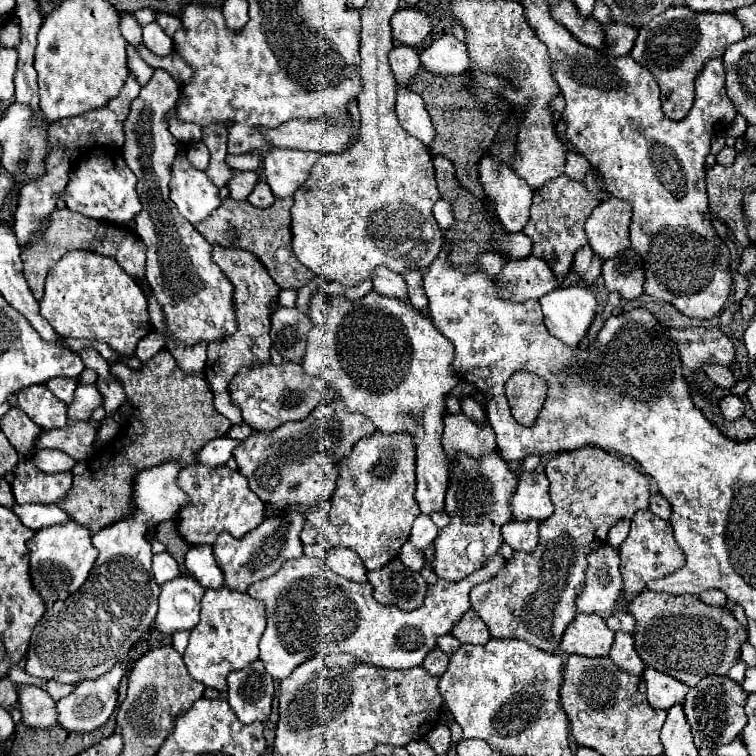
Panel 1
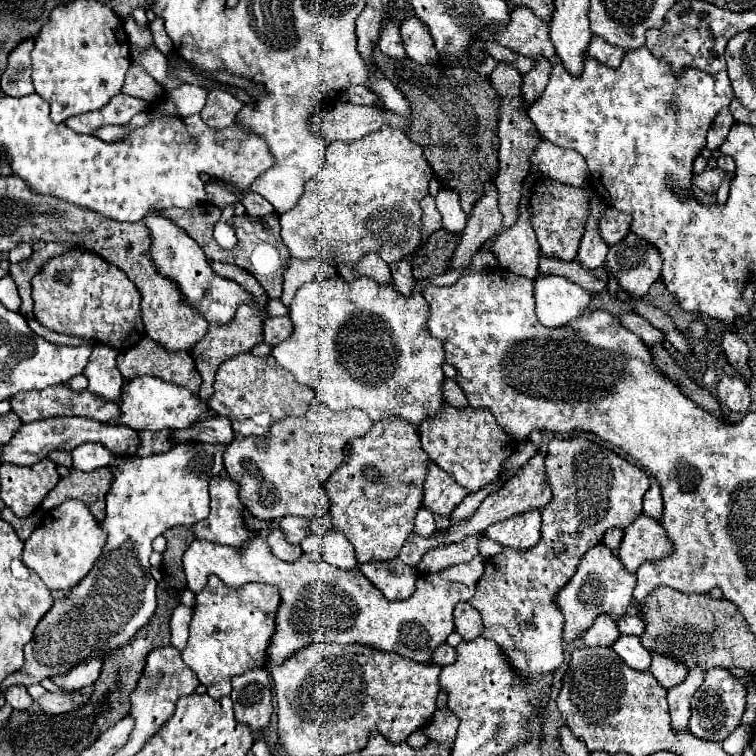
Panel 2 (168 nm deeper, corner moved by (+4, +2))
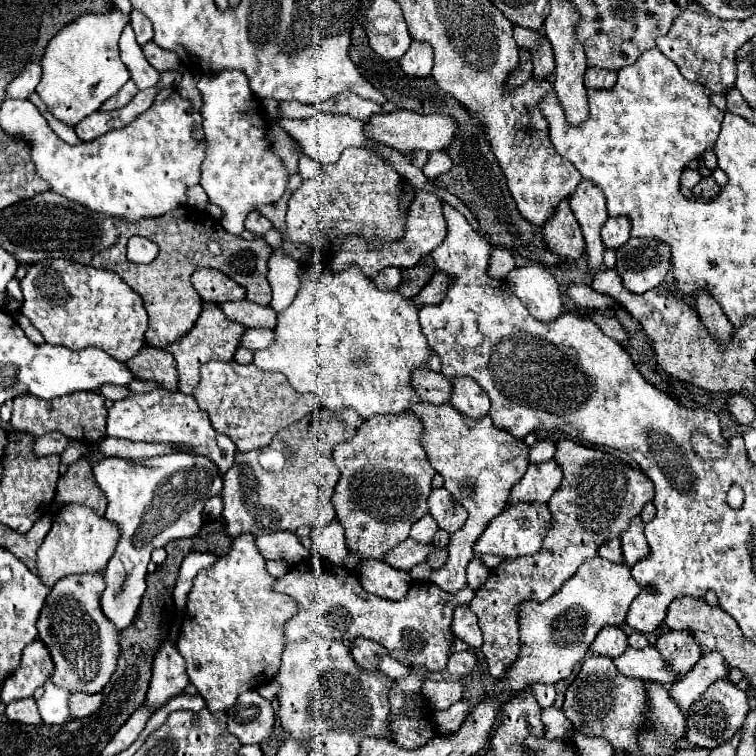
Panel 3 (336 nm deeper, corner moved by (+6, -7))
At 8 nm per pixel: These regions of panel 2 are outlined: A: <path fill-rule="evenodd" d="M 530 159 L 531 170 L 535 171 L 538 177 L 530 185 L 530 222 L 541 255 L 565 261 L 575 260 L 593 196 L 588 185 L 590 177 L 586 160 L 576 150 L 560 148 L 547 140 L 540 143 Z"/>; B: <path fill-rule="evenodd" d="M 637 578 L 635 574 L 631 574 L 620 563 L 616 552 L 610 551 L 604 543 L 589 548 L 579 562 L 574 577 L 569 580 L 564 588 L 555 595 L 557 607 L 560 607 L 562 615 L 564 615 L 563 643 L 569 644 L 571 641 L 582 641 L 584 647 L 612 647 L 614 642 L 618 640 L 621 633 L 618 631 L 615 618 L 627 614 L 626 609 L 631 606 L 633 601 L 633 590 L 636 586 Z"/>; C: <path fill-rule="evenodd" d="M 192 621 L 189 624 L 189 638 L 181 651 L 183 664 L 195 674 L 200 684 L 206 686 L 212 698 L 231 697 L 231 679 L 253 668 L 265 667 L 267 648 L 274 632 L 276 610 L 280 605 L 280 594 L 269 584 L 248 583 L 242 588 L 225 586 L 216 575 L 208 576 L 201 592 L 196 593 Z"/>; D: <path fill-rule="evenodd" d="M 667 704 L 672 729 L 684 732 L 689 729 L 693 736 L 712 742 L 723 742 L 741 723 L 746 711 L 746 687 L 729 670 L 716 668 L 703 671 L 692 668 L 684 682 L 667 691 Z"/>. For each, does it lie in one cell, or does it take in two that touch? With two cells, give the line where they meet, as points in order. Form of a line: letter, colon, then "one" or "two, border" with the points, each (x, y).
A: two, border (538, 178), (545, 176), (572, 186), (587, 184)
B: two, border (614, 618), (610, 614), (600, 614), (579, 637)
C: one
D: two, border (705, 671), (701, 684), (690, 698), (688, 727)

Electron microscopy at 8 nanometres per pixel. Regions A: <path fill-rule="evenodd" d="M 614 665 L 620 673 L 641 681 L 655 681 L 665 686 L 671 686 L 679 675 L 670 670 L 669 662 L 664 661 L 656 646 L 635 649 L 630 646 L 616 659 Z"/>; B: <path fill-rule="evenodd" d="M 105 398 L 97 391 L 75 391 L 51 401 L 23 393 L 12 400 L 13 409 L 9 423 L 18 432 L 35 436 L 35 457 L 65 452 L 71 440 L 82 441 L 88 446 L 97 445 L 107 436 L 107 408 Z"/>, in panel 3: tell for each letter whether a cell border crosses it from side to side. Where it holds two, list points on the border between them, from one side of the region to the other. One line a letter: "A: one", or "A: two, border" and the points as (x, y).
A: one
B: two, border (35, 436), (57, 431), (71, 439)

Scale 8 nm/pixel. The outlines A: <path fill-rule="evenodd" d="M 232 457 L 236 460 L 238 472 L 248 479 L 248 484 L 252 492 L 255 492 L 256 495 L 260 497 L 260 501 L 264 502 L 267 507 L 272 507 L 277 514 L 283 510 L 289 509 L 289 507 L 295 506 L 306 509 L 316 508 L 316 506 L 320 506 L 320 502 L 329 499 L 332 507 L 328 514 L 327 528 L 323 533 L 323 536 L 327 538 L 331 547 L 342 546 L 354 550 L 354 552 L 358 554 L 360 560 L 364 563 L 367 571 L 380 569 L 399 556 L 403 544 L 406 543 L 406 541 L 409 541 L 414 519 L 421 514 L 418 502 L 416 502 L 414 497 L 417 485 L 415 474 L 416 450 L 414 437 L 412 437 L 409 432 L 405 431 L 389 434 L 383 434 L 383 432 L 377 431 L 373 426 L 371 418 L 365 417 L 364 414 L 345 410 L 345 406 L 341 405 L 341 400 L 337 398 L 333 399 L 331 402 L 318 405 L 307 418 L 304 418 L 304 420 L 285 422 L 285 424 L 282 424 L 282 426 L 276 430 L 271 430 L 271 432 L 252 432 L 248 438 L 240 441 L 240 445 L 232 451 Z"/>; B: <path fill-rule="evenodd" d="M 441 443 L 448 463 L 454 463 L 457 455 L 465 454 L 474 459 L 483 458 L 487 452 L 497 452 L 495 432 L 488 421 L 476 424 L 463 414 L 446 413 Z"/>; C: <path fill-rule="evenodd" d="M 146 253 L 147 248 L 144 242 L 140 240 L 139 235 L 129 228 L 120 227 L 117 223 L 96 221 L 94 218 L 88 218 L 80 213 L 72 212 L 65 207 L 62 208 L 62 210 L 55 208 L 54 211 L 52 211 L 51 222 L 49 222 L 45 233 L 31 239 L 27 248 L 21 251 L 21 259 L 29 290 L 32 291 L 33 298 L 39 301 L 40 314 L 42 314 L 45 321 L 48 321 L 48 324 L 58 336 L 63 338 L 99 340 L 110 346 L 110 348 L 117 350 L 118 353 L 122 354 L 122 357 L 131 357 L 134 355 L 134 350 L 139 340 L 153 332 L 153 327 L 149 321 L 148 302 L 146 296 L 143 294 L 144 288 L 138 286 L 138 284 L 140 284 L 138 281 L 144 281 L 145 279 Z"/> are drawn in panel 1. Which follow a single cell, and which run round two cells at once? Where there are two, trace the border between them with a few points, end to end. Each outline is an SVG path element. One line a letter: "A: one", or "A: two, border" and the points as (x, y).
A: two, border (376, 431), (362, 437), (339, 462), (336, 467), (335, 485), (328, 498)
B: one
C: two, border (138, 280), (109, 256), (88, 249), (75, 249), (68, 251), (49, 270), (39, 301)

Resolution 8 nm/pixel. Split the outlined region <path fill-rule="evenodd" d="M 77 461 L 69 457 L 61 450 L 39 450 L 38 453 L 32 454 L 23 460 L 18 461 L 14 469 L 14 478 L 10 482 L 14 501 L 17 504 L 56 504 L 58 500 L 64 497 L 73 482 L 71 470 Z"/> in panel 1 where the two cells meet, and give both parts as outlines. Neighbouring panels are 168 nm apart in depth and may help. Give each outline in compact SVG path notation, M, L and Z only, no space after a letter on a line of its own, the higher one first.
M49 449L39 450L32 454L31 459L36 468L46 473L70 472L77 462L61 450Z
M31 456L18 461L10 482L17 504L56 504L64 497L73 482L71 472L46 473L34 466Z

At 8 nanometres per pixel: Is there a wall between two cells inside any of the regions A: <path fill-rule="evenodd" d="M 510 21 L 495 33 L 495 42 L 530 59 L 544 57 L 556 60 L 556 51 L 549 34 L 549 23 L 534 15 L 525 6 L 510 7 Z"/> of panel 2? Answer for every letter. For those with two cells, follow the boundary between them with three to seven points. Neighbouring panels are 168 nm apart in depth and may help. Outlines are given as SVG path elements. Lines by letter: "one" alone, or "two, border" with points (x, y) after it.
A: one

